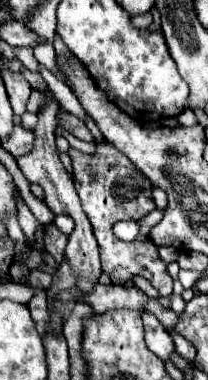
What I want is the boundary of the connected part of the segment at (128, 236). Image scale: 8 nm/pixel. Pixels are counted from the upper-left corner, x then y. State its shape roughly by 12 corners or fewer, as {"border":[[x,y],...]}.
{"border":[[121,221],[114,225],[120,240],[134,241],[139,221]]}

